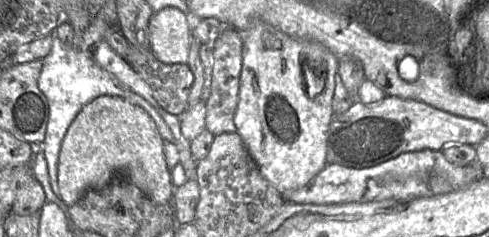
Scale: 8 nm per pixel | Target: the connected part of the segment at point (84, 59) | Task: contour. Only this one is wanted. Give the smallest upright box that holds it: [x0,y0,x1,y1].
[38,30,175,195]

